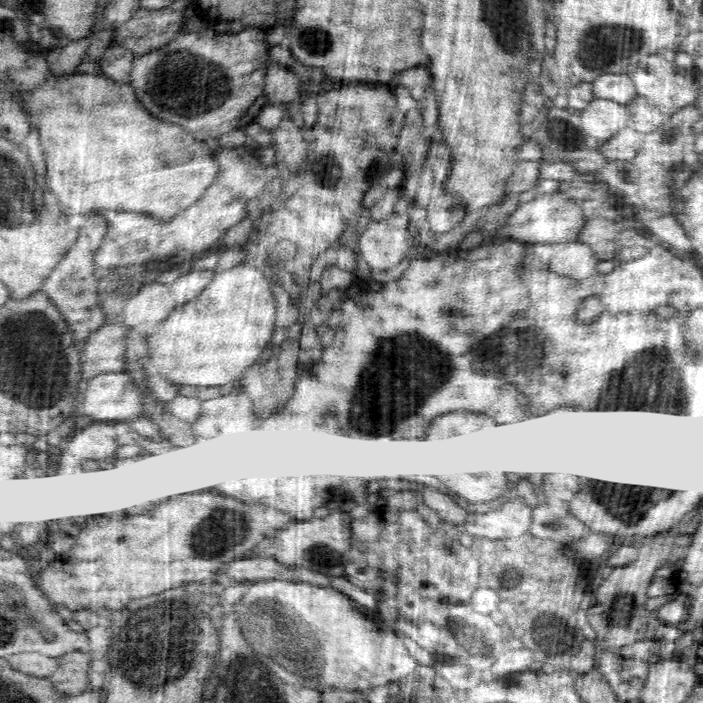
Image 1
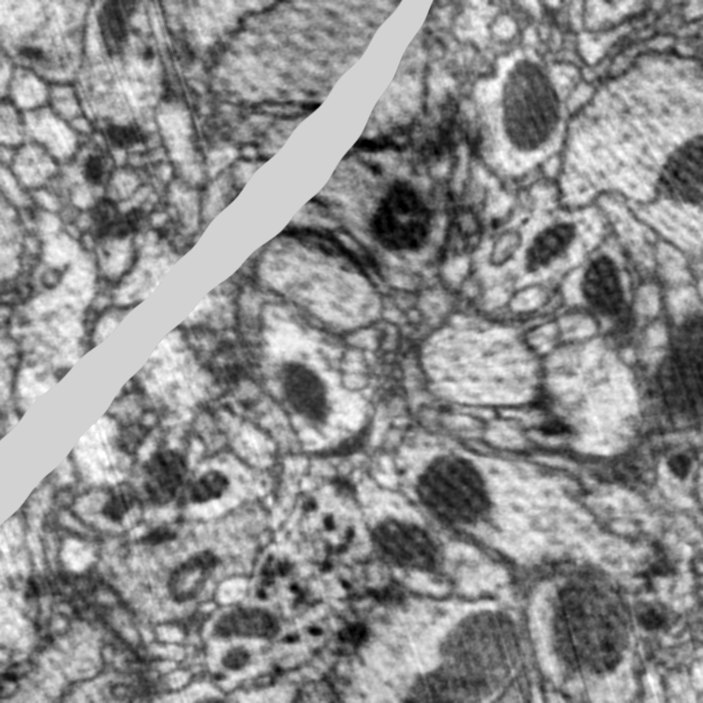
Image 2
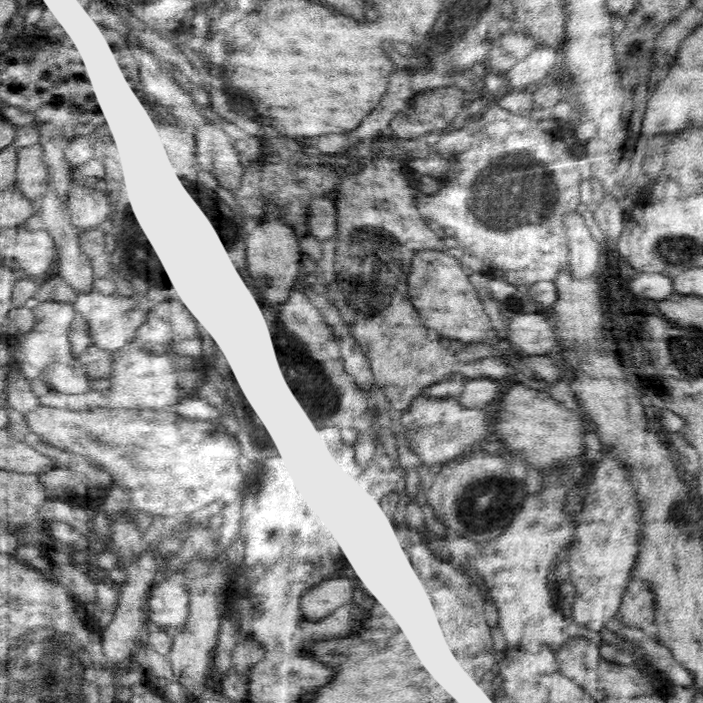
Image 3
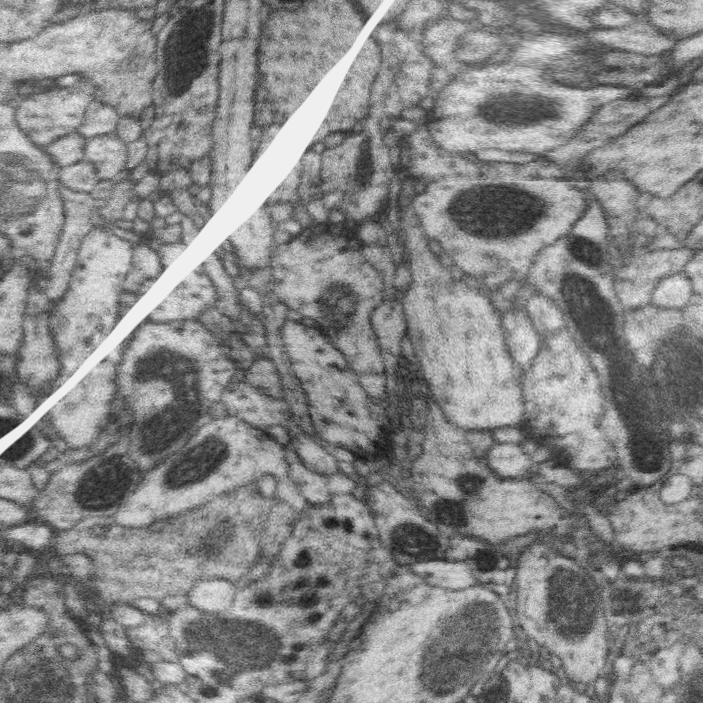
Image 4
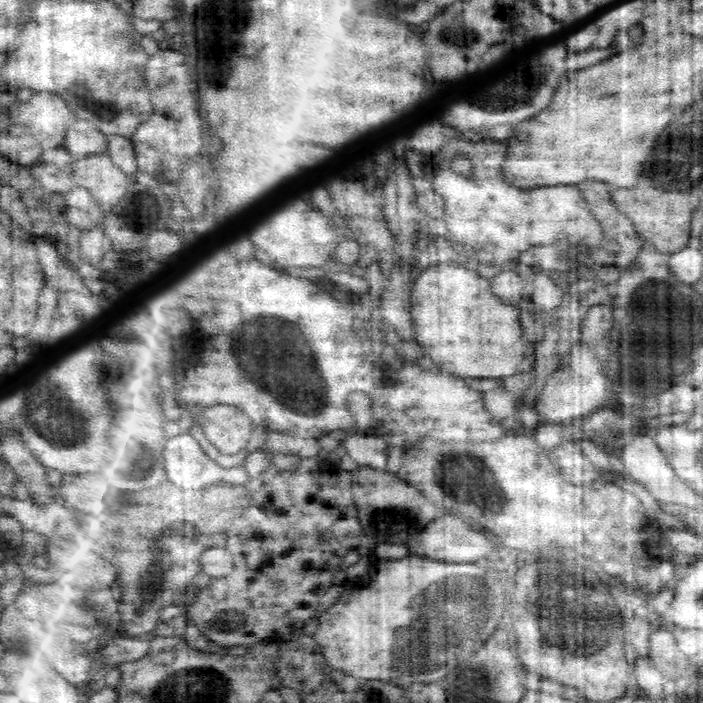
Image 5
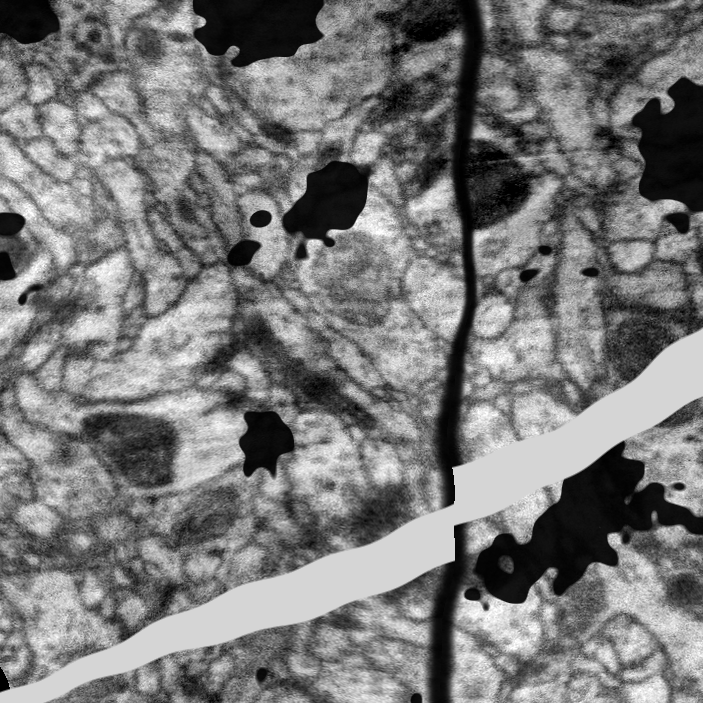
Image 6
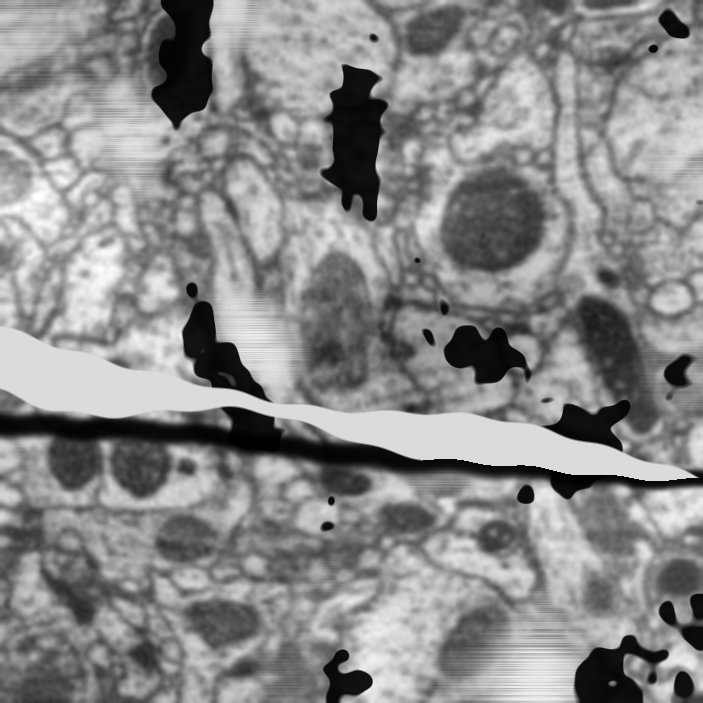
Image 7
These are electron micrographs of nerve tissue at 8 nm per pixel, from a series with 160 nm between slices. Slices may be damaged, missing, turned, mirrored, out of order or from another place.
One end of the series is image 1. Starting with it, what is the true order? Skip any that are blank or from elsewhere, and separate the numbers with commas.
1, 5, 2, 4, 7, 6, 3

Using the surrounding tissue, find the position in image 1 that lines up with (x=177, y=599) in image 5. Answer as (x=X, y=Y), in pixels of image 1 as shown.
(x=524, y=634)

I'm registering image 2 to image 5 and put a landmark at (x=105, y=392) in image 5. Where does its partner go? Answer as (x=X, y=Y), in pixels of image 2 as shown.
(x=143, y=420)

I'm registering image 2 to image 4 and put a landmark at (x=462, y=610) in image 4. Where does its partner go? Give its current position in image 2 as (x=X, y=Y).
(x=469, y=631)

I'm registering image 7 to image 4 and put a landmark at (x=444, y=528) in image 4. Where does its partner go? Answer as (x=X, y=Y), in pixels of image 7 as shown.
(x=447, y=502)

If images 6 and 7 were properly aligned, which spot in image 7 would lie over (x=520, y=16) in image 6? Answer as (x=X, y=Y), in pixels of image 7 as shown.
(x=552, y=26)

